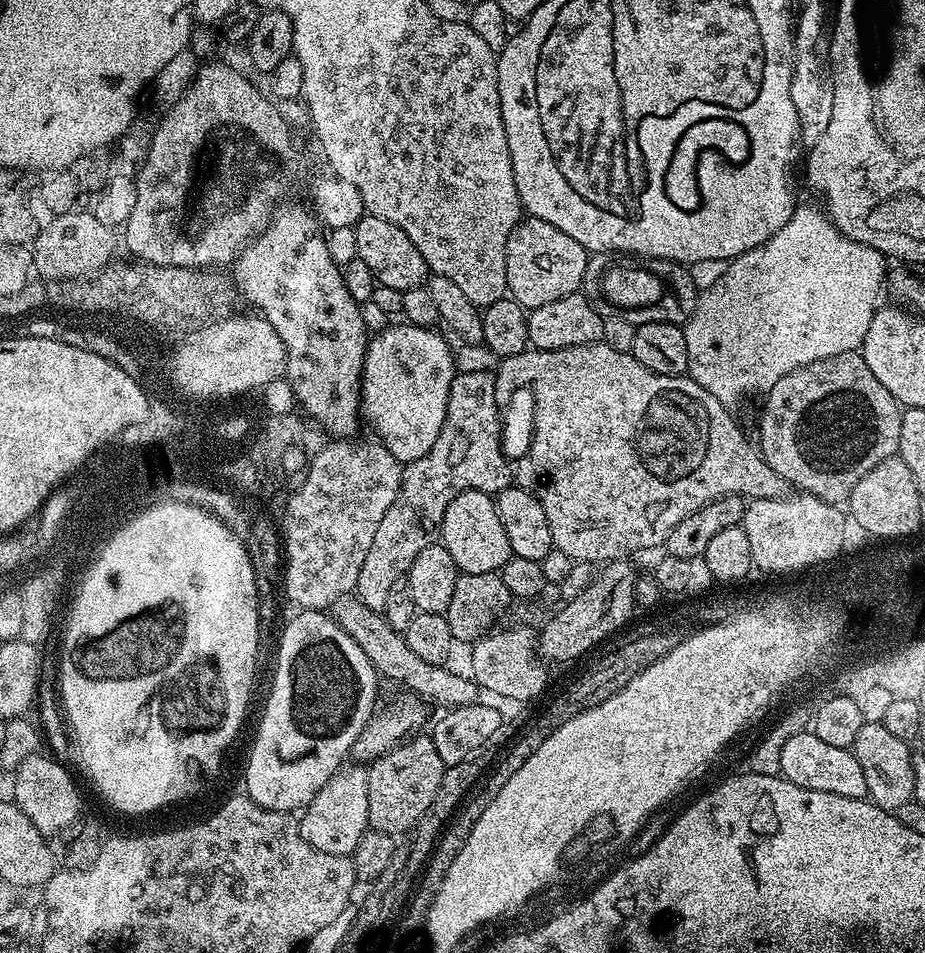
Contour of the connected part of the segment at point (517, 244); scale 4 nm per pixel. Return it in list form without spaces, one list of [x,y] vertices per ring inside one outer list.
[[[536,216],[521,219],[514,231],[508,235],[506,242],[506,282],[511,299],[517,300],[525,310],[538,306],[546,306],[546,302],[558,302],[558,298],[566,298],[581,291],[584,276],[588,272],[590,253],[583,248],[570,234],[562,234],[558,226],[550,226],[550,222],[542,222]]]

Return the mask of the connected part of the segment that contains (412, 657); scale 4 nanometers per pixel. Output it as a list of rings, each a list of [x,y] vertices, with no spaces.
[[[347,594],[338,597],[332,604],[330,615],[336,624],[362,646],[362,654],[370,658],[370,662],[375,666],[377,673],[388,680],[397,680],[400,684],[405,684],[417,697],[426,696],[433,698],[438,704],[444,704],[445,709],[461,708],[463,704],[473,703],[477,699],[478,687],[475,680],[467,675],[459,676],[456,672],[451,672],[444,664],[431,664],[425,662],[423,658],[418,658],[410,646],[406,646],[403,635],[394,631],[390,622],[379,612],[370,610],[370,606],[363,604],[354,594]]]

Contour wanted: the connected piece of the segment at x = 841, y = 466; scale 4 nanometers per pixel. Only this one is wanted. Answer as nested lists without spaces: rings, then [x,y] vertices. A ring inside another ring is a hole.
[[[859,351],[834,354],[830,358],[810,362],[785,376],[777,375],[773,380],[776,381],[764,400],[764,413],[760,416],[758,451],[770,470],[774,470],[774,474],[782,474],[793,489],[840,506],[847,501],[858,478],[878,466],[878,462],[887,456],[897,455],[901,405],[897,404],[890,390],[874,378]]]

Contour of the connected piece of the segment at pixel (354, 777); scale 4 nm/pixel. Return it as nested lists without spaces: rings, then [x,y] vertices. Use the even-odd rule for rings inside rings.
[[[364,766],[348,767],[341,767],[336,775],[324,783],[322,790],[314,794],[312,801],[299,813],[298,823],[302,838],[306,838],[314,850],[351,857],[369,831],[368,770]]]

